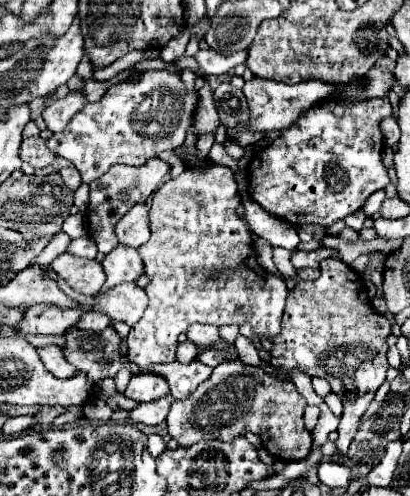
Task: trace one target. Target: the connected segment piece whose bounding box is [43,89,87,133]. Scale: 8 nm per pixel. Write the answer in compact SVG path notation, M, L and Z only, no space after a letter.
M83 89L79 91L69 91L67 97L57 99L49 109L43 111L43 119L47 123L47 129L55 131L63 131L67 127L67 123L87 105L85 93Z

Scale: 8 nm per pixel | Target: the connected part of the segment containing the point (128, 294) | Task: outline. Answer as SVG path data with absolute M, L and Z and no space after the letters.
M135 283L113 287L105 295L95 295L95 305L81 305L83 311L103 311L113 321L125 321L129 327L141 319L147 307L147 295Z

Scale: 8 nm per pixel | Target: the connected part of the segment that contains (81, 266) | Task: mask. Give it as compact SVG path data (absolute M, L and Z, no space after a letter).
M63 253L51 263L51 269L61 279L65 279L71 289L83 295L95 295L105 283L103 265L97 259L83 259L71 253Z

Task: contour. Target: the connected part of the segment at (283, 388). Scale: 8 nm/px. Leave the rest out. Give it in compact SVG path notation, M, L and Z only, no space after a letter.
M221 361L213 375L203 381L187 399L179 399L171 405L167 415L169 435L183 447L203 439L231 441L235 435L253 431L261 437L263 447L277 459L295 461L305 459L311 451L311 433L303 425L303 411L307 401L299 395L291 381L281 381L261 367L247 365L243 361Z

